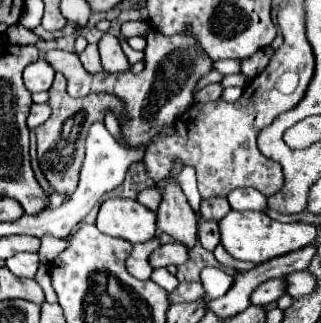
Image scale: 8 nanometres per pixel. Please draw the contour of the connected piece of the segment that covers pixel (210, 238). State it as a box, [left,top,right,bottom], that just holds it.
[196,212,220,250]

